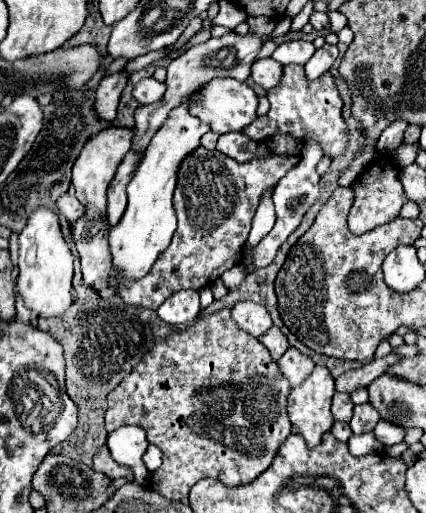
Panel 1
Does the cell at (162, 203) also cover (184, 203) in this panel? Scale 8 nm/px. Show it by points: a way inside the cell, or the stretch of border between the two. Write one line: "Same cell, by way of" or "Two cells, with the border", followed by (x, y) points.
Two cells, with the border (170, 243), (172, 241), (174, 232), (177, 230), (177, 216), (173, 205), (173, 193), (177, 182), (177, 173), (179, 173), (179, 167), (181, 164)

